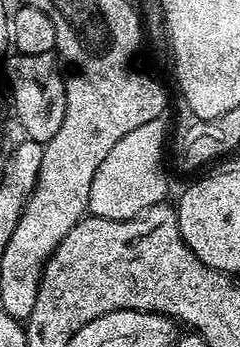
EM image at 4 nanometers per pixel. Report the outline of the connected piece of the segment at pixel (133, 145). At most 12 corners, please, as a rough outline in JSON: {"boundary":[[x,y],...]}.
{"boundary":[[166,120],[129,131],[97,167],[94,216],[124,221],[160,204]]}

